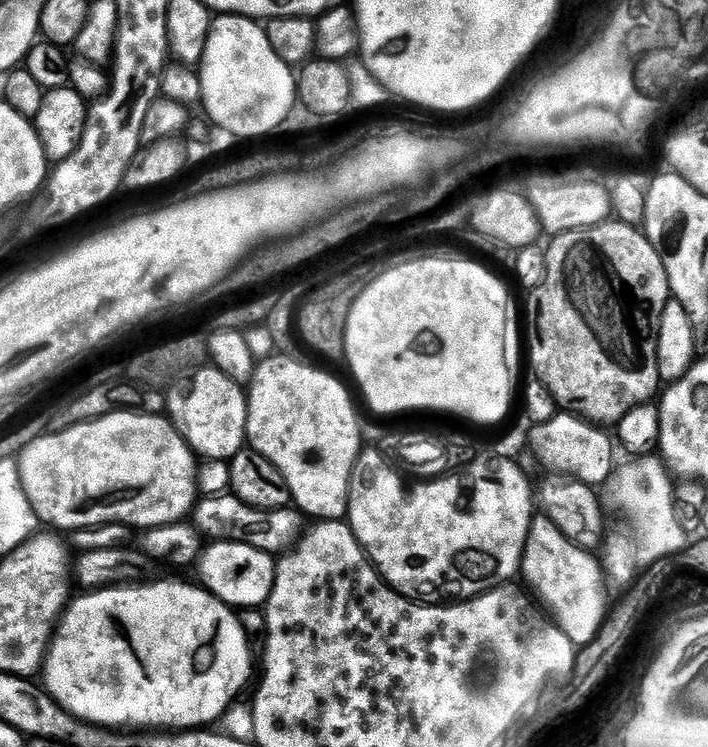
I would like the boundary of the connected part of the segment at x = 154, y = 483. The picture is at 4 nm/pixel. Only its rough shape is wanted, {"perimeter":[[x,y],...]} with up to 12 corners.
{"perimeter":[[115,412],[19,453],[41,525],[147,530],[198,503],[171,419]]}

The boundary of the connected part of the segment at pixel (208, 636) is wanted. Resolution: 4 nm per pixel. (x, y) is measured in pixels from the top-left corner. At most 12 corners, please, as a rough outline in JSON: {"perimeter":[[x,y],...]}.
{"perimeter":[[180,580],[69,603],[42,669],[108,730],[200,730],[252,676]]}

